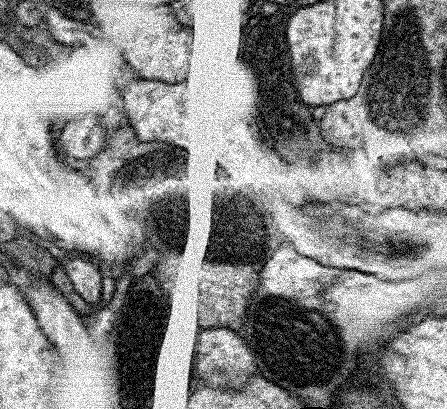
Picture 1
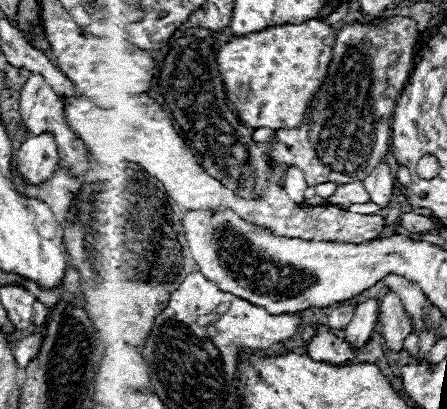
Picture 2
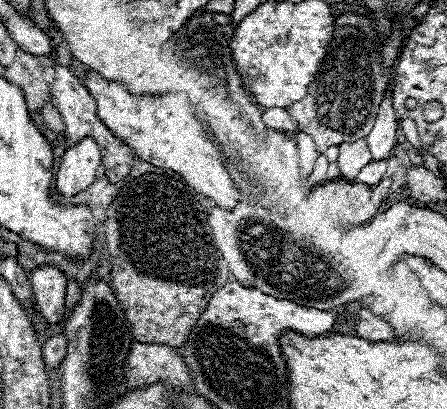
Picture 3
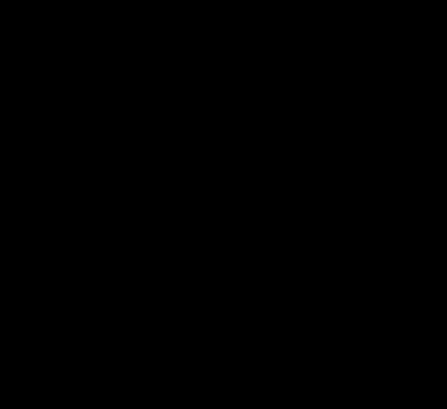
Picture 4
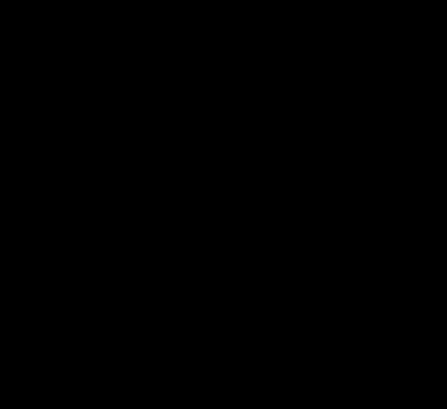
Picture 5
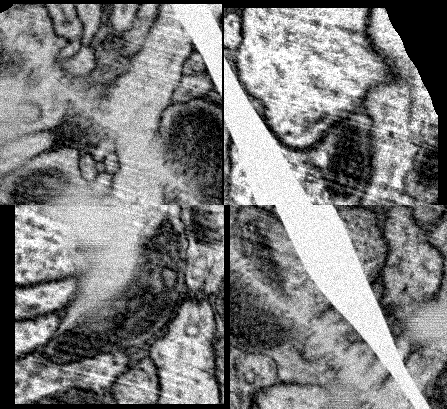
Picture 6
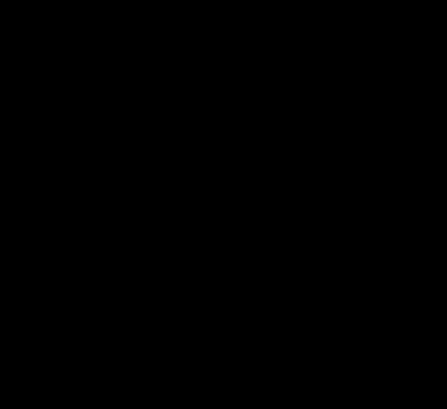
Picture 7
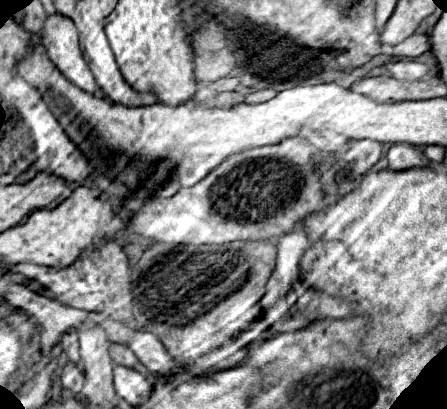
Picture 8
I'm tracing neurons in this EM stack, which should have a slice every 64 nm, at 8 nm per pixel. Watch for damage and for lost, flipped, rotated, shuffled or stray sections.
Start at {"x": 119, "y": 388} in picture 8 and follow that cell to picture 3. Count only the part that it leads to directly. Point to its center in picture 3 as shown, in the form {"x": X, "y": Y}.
{"x": 48, "y": 284}

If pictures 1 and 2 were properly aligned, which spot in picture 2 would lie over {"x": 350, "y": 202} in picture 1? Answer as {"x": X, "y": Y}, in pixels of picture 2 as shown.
{"x": 259, "y": 232}

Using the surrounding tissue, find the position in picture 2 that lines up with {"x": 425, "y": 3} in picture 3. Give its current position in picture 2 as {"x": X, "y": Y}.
{"x": 430, "y": 22}

